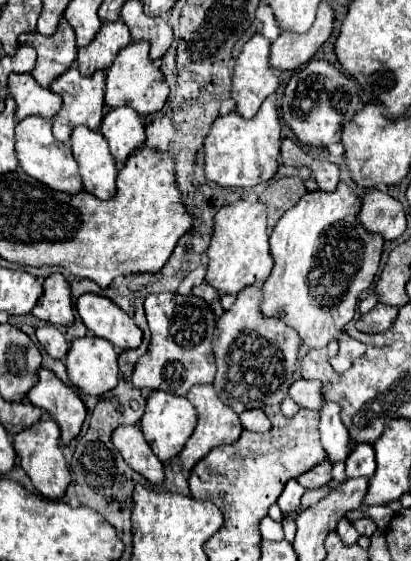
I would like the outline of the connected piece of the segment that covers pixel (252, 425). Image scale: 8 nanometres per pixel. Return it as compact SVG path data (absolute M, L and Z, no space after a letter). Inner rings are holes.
M247 410L239 418L241 418L243 428L247 428L251 432L267 432L271 428L271 422L263 410Z

